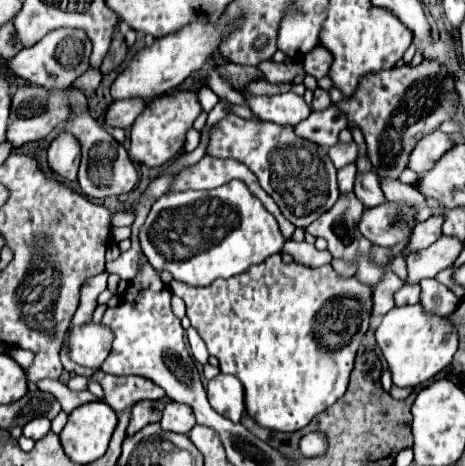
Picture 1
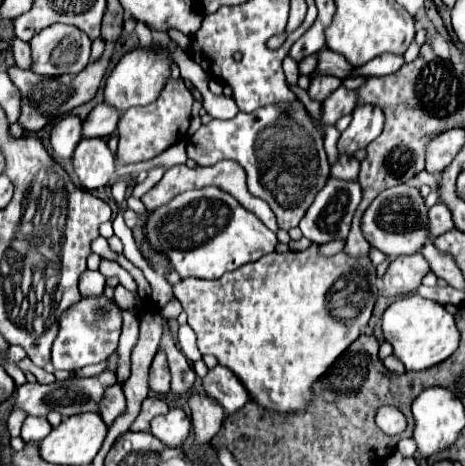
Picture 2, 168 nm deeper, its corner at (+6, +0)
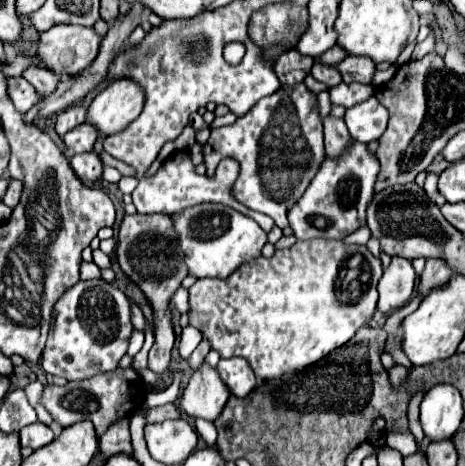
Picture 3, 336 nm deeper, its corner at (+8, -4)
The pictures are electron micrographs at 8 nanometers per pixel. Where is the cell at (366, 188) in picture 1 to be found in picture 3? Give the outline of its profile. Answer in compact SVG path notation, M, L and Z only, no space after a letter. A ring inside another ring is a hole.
M330 116L324 120L324 142L328 158L338 158L352 146L352 136L348 134L344 120L334 120Z

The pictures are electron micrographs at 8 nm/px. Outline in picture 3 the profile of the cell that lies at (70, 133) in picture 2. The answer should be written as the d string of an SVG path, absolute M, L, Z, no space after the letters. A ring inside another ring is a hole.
M70 106L68 110L64 110L64 112L58 114L56 134L58 134L60 138L64 138L66 132L74 130L74 128L80 126L84 120L86 120L86 108L82 108L82 106Z

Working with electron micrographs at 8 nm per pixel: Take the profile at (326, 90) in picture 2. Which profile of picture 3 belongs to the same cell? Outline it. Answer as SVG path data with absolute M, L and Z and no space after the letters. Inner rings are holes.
M314 64L310 74L312 74L318 82L326 84L328 88L334 88L334 86L340 84L340 74L336 74L334 66L318 66L318 64Z

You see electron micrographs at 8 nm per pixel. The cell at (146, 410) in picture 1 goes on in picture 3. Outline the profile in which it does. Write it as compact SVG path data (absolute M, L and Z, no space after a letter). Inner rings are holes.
M164 404L164 406L158 406L158 408L146 410L146 422L148 424L162 422L162 420L168 420L168 418L178 418L178 416L182 416L182 414L180 414L176 404Z

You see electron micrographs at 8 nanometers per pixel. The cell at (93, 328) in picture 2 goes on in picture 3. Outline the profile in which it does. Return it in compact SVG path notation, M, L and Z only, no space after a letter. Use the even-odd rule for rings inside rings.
M102 278L78 282L54 306L54 324L42 354L42 368L66 380L82 380L116 370L120 358L126 354L130 334L132 322L126 294Z

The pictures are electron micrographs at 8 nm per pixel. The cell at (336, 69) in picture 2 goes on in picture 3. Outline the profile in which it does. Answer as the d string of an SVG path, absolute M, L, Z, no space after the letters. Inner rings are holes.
M346 56L342 62L334 64L334 68L340 72L342 82L362 82L370 84L374 74L374 62L364 56Z

